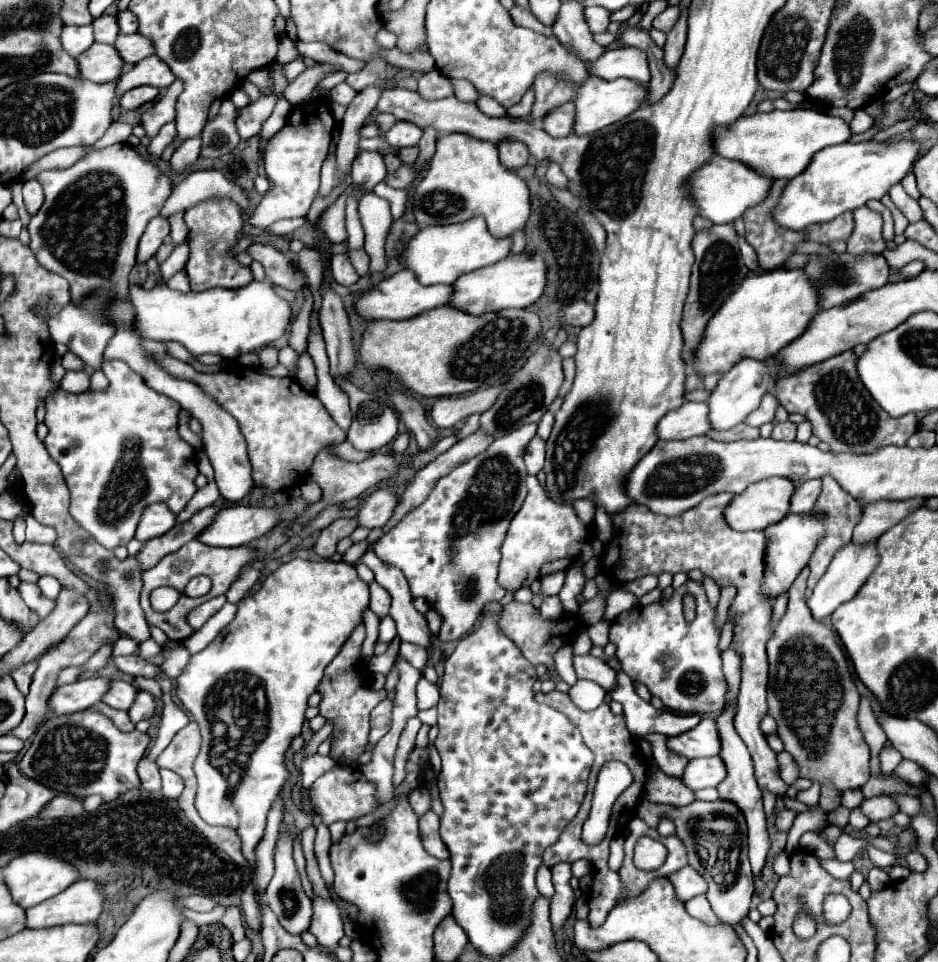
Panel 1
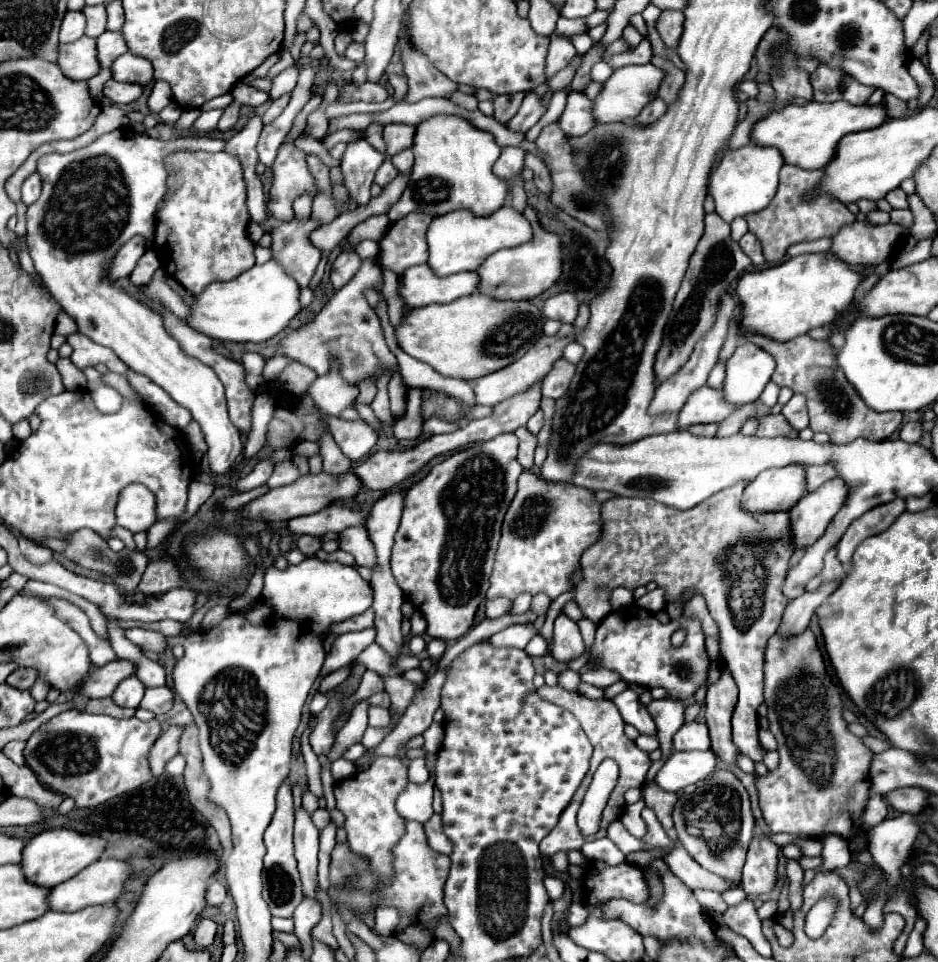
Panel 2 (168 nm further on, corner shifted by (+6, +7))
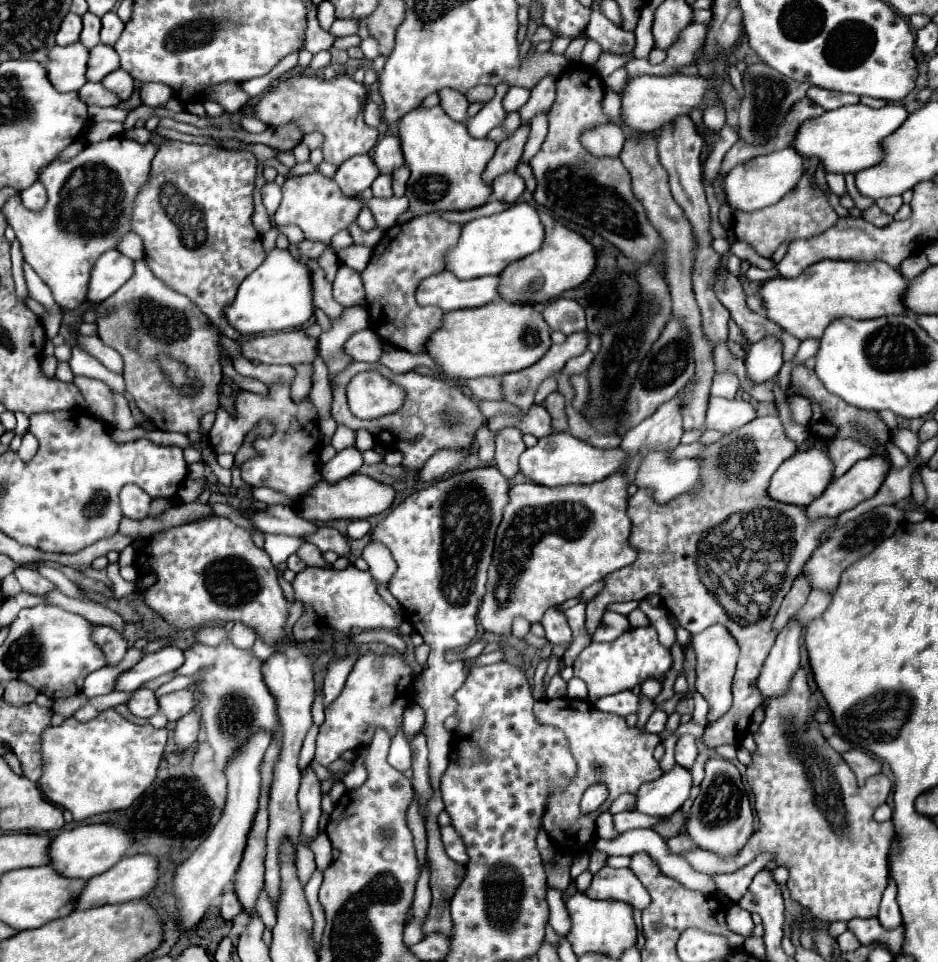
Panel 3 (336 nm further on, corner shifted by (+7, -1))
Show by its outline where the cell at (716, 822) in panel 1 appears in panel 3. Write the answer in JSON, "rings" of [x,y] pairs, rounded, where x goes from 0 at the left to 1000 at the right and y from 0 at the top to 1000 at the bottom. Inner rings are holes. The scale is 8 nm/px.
{"rings":[[[759,788],[753,792],[753,807],[746,815],[746,825],[736,840],[731,867],[748,881],[768,892],[785,890],[804,867],[804,846],[800,840],[797,825],[793,821],[787,798],[770,788]]]}

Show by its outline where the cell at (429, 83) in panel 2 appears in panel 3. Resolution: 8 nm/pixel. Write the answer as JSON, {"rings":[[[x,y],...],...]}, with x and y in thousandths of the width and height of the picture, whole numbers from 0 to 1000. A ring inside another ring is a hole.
{"rings":[[[473,91],[473,94],[467,96],[467,100],[469,100],[469,112],[471,112],[480,123],[490,125],[490,127],[497,125],[497,112],[499,112],[501,106],[497,104],[495,98],[490,98],[488,94],[478,94],[478,91]]]}

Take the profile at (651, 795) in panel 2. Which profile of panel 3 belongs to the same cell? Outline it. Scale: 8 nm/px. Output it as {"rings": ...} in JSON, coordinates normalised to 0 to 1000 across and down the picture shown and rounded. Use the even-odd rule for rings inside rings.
{"rings":[[[851,694],[844,703],[840,721],[832,726],[821,726],[817,730],[817,746],[810,753],[804,769],[808,773],[808,782],[802,784],[802,794],[797,796],[795,809],[804,823],[804,838],[808,846],[808,863],[797,873],[793,884],[783,892],[765,892],[753,884],[731,884],[725,890],[744,906],[753,909],[770,909],[783,906],[810,886],[827,888],[829,900],[838,900],[842,904],[840,925],[849,938],[861,944],[870,954],[889,958],[889,956],[908,956],[913,952],[928,954],[936,950],[936,942],[940,936],[940,927],[947,917],[947,884],[949,873],[953,869],[951,854],[938,857],[932,852],[932,842],[945,834],[951,815],[947,809],[925,809],[921,817],[915,815],[913,805],[900,792],[896,782],[891,782],[881,765],[874,761],[874,753],[870,751],[868,740],[874,736],[874,723],[866,719],[861,711],[861,699]]]}

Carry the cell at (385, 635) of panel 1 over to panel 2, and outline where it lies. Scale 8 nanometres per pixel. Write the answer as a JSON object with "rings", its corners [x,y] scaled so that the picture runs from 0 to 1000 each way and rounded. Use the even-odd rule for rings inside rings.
{"rings":[[[391,653],[387,657],[370,657],[370,659],[361,661],[355,667],[353,678],[349,680],[342,703],[349,703],[355,696],[361,696],[361,694],[374,690],[398,665],[400,665],[400,653]]]}

